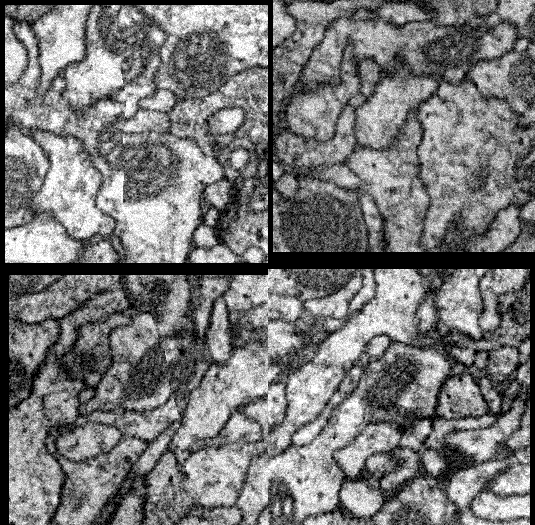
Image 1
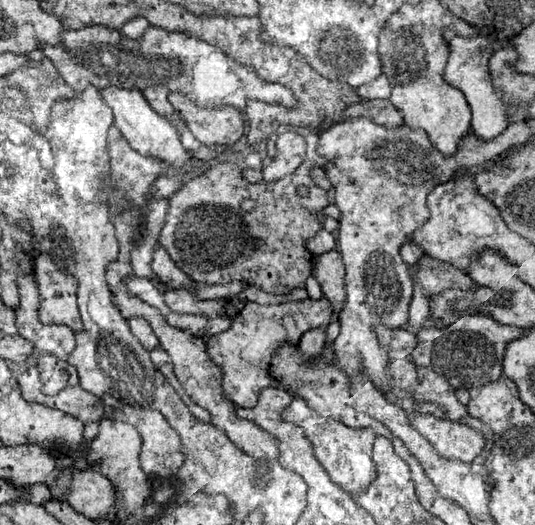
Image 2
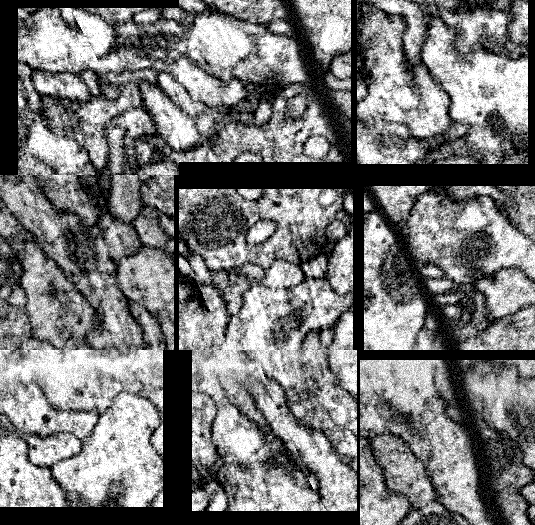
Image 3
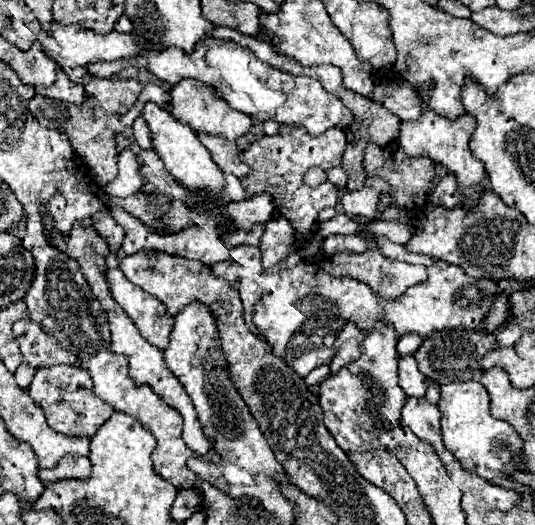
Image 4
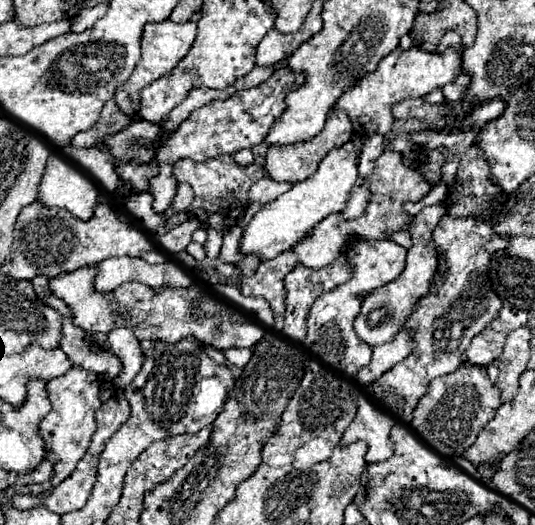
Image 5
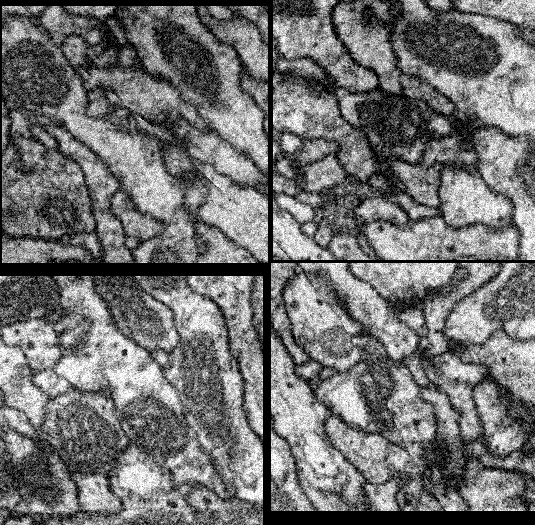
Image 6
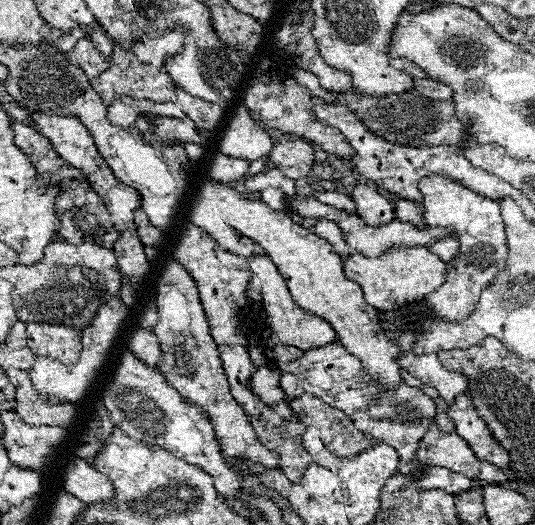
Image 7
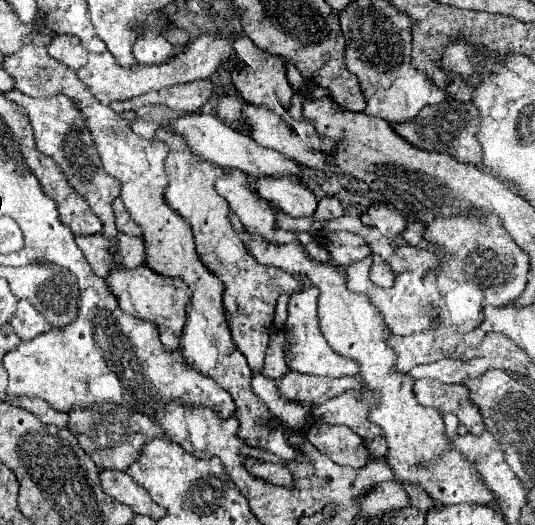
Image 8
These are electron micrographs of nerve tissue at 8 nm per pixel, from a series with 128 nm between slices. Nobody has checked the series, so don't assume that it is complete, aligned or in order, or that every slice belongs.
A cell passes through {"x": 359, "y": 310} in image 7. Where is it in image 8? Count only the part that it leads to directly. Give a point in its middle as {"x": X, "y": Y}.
{"x": 419, "y": 454}

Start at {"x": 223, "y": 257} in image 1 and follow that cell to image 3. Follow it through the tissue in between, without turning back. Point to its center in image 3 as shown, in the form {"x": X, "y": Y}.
{"x": 336, "y": 231}

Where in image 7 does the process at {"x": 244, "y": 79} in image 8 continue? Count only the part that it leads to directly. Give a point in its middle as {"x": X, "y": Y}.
{"x": 242, "y": 34}

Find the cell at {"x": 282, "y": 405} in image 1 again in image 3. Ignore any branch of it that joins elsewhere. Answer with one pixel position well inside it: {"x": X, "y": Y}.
{"x": 271, "y": 328}

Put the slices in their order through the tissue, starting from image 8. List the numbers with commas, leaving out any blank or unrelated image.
8, 7, 6, 5, 4, 3, 2, 1

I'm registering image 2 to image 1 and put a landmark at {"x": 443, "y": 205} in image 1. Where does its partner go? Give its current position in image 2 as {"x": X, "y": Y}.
{"x": 88, "y": 208}

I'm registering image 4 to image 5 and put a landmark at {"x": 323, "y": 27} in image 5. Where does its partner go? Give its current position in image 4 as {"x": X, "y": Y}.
{"x": 198, "y": 11}

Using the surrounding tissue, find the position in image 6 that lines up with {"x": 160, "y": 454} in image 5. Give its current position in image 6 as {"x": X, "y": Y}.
{"x": 391, "y": 458}

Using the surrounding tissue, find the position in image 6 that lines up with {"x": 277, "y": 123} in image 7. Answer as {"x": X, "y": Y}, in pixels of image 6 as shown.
{"x": 301, "y": 133}

